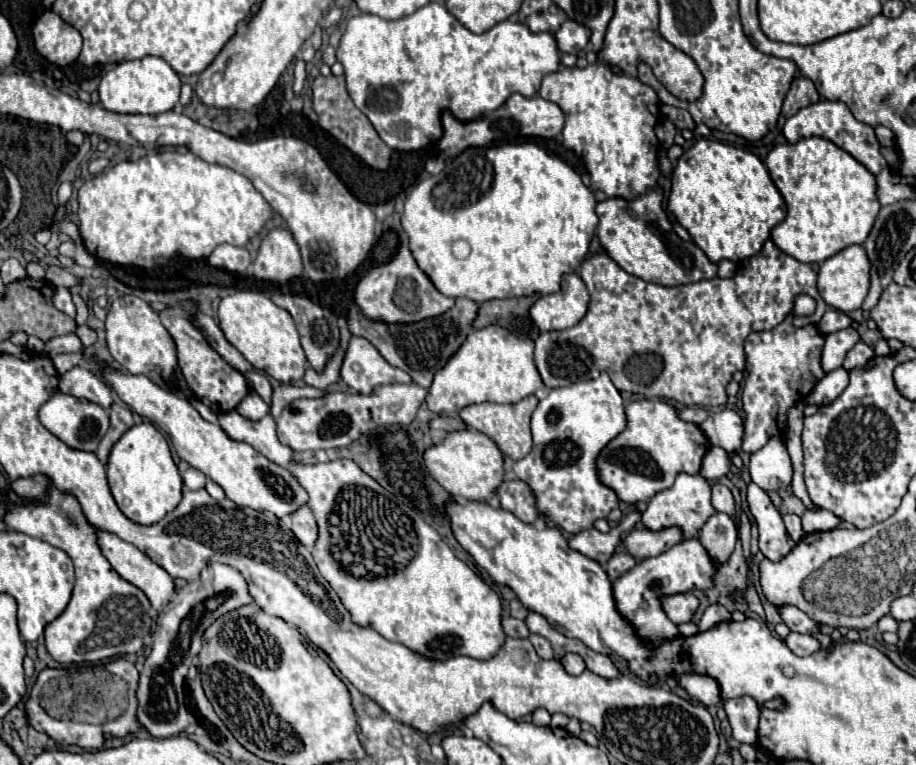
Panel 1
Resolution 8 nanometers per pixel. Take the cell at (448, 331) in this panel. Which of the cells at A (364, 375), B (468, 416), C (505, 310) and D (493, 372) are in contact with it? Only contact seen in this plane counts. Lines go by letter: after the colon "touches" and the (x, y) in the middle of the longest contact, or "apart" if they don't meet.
A: touches (383, 356)
B: apart
C: touches (475, 317)
D: touches (449, 359)

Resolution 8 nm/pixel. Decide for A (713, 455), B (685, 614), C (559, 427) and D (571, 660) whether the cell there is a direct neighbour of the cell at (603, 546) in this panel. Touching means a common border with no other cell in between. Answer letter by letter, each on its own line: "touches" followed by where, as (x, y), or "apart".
A: apart
B: apart
C: touches (580, 530)
D: apart

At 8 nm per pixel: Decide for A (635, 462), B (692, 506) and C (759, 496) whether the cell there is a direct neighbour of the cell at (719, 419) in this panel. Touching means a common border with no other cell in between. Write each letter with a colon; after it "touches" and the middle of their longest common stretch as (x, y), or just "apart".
A: touches (704, 435)
B: apart
C: apart

